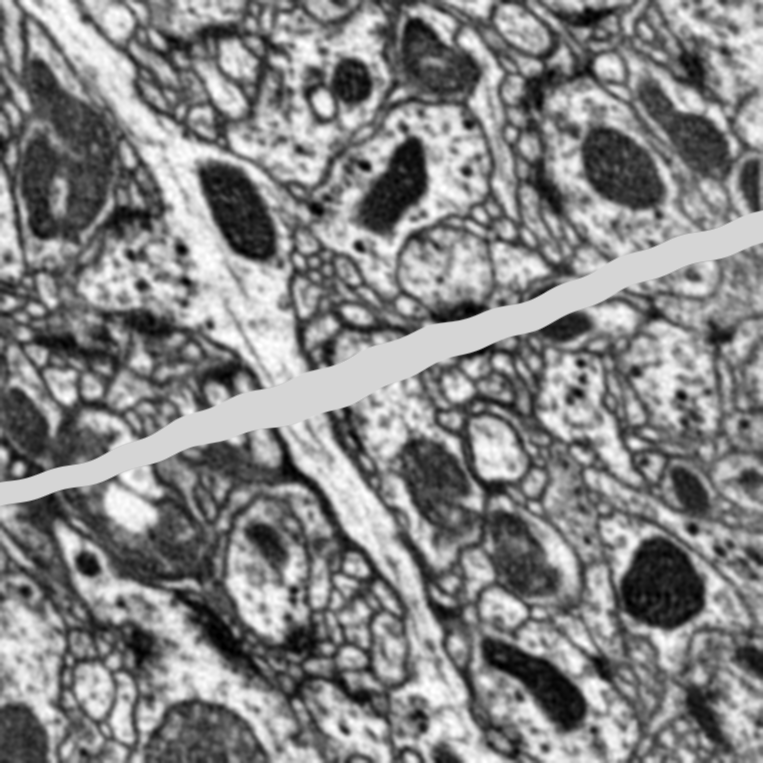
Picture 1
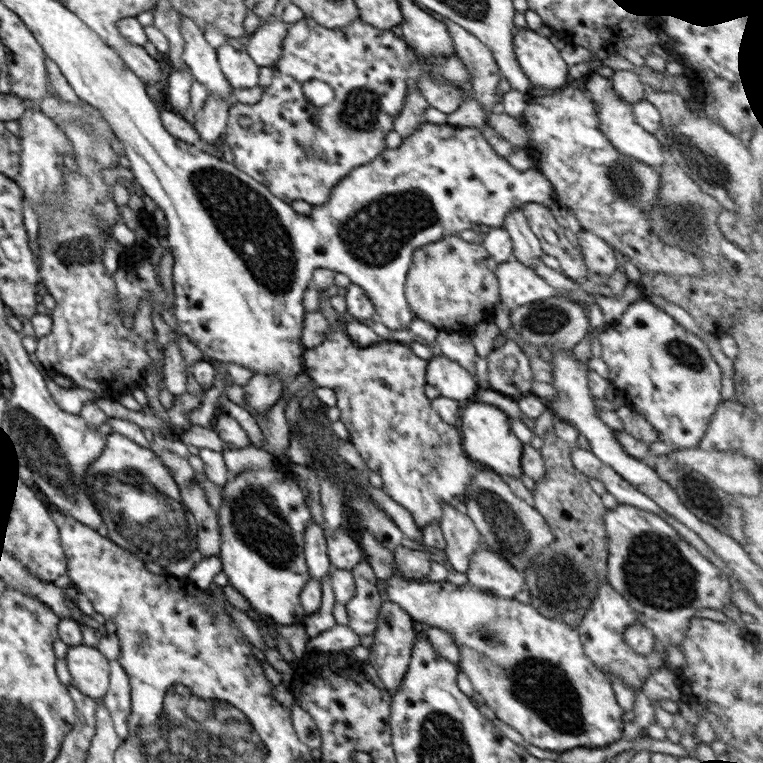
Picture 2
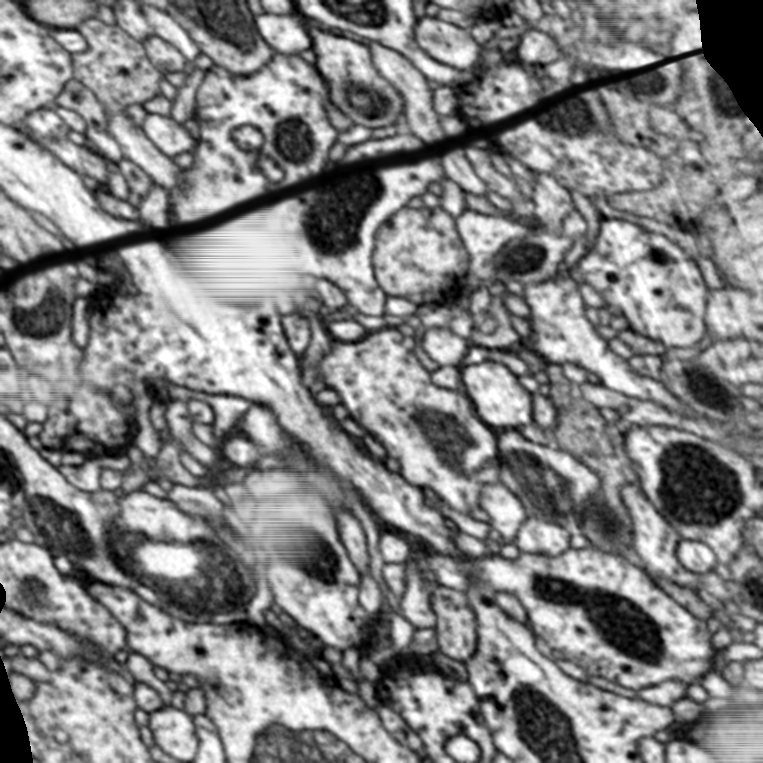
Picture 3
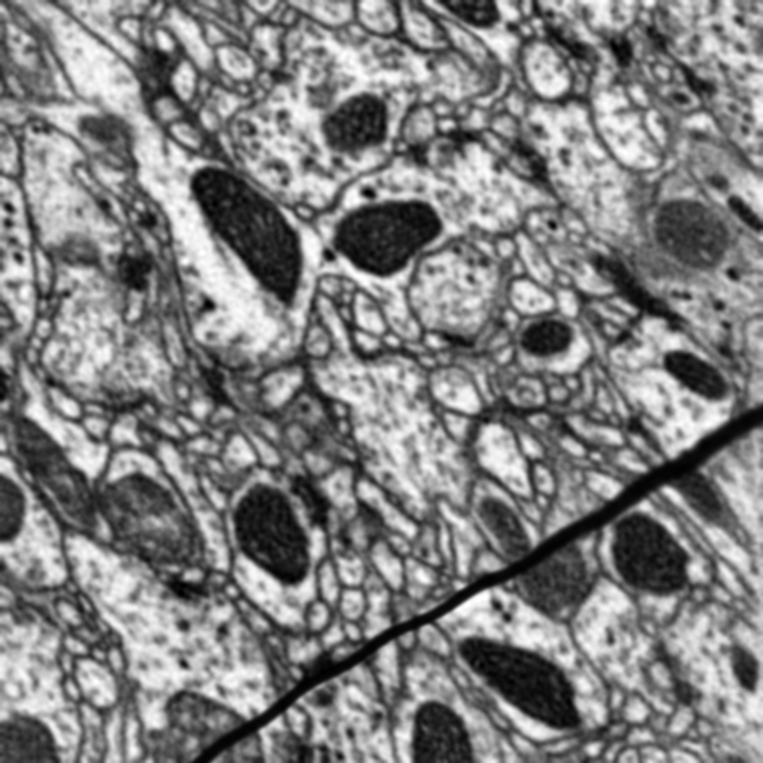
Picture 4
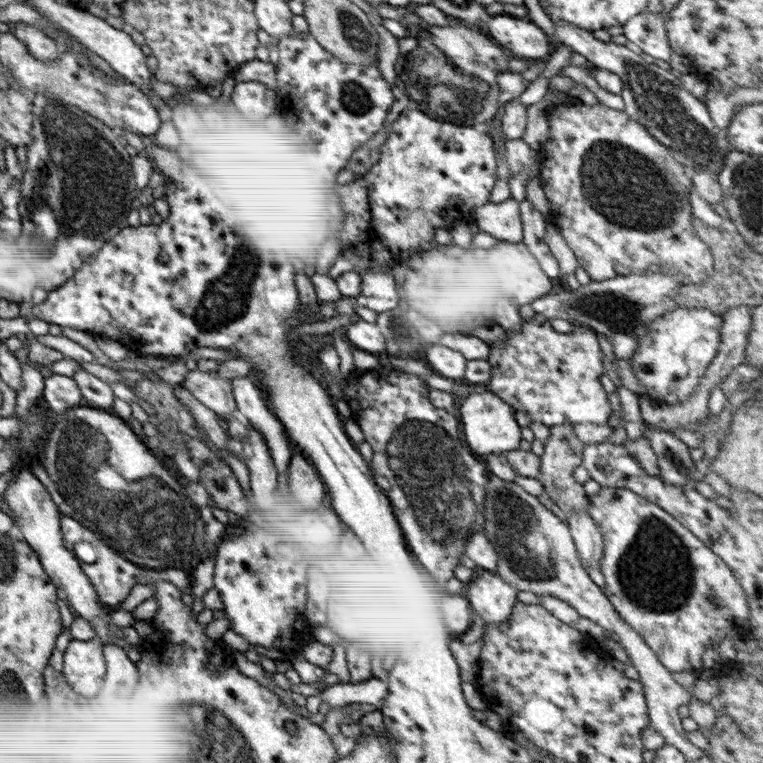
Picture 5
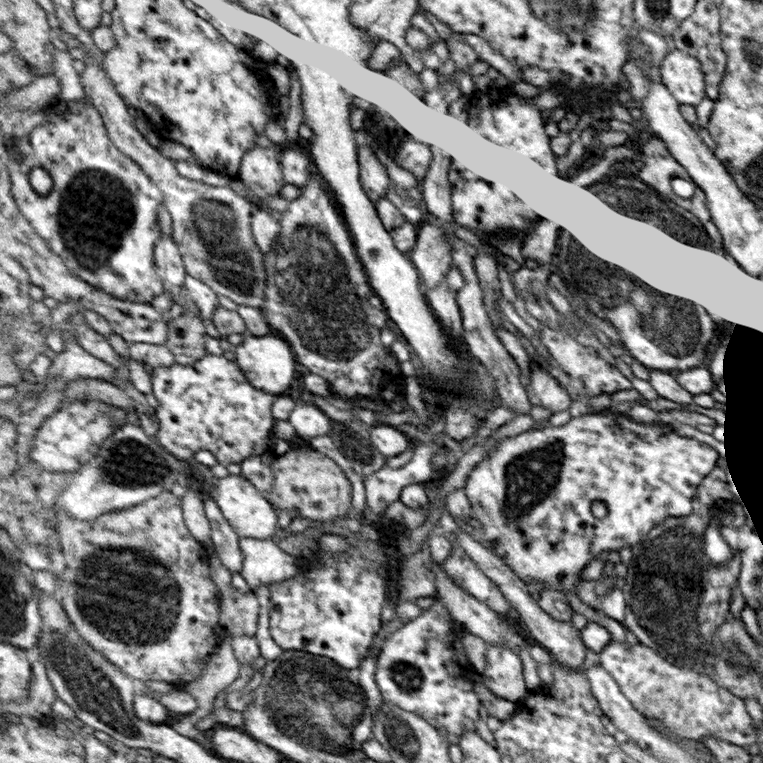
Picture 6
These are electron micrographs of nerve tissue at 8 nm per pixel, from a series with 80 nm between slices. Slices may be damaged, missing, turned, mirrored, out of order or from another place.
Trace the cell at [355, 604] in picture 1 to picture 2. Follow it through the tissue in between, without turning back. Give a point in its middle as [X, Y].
[363, 608]

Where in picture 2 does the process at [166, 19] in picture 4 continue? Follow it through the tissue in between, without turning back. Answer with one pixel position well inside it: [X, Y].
[201, 57]

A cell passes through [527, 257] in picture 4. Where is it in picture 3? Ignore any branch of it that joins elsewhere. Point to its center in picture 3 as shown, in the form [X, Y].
[456, 166]

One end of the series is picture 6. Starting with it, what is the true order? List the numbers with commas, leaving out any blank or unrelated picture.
6, 5, 1, 3, 2, 4

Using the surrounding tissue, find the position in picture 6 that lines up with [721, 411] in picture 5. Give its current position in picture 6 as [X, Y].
[33, 372]

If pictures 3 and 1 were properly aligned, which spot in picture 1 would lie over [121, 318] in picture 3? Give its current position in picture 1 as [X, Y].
[141, 246]

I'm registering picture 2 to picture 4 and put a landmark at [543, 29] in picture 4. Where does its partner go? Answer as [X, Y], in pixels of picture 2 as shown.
[539, 24]

